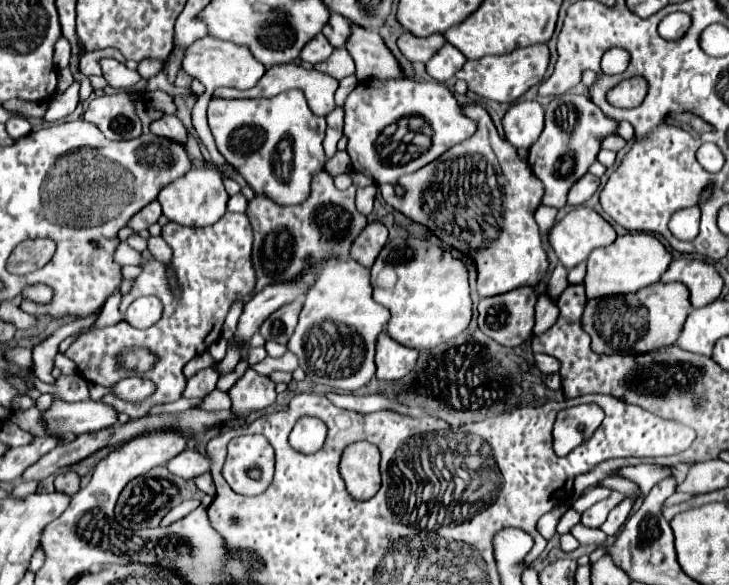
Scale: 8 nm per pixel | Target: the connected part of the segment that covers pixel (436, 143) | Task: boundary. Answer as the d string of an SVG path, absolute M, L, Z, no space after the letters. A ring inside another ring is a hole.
M367 79L361 81L345 101L345 137L349 139L347 153L351 165L377 185L397 183L401 175L415 173L473 133L475 121L461 113L453 93L437 81Z

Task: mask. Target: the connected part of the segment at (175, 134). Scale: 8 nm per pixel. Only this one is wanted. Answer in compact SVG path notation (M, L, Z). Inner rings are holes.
M161 117L159 121L151 123L151 133L165 137L165 139L171 139L175 143L187 145L187 131L177 117Z

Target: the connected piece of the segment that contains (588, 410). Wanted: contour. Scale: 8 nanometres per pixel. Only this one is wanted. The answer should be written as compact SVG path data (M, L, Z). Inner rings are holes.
M577 405L559 411L553 427L553 451L563 457L575 449L583 439L591 437L603 419L603 411L597 405Z

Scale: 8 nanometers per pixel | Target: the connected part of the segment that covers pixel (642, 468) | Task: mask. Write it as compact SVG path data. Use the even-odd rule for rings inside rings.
M637 465L637 467L621 467L619 469L619 477L635 481L641 487L643 495L647 495L651 491L651 487L659 479L665 479L669 473L671 473L671 469L661 467L661 465Z

